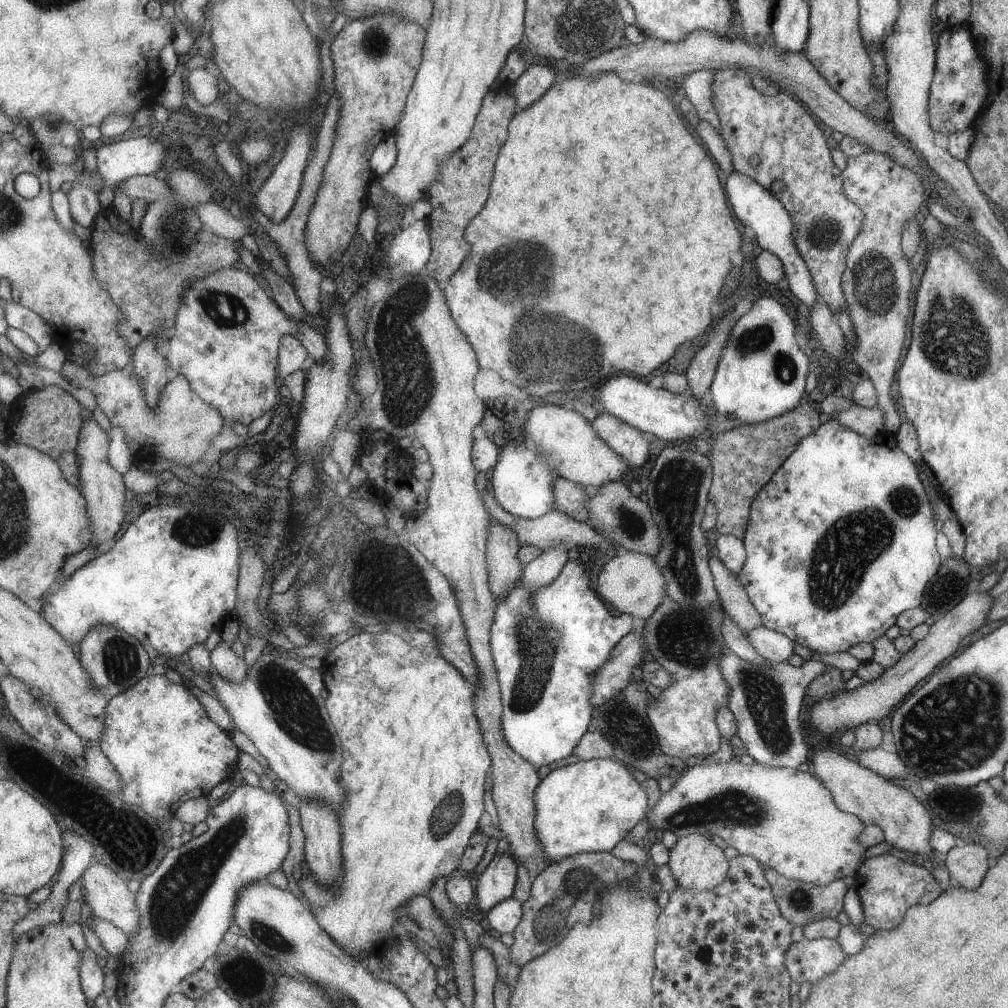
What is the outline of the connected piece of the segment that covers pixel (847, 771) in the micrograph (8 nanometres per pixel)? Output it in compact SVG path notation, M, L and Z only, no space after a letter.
M835 749L832 751L821 751L814 754L810 762L810 772L815 775L828 789L833 796L834 803L844 813L851 813L853 816L858 817L865 826L867 824L875 824L881 828L884 834L884 841L889 845L894 846L895 849L903 852L912 852L921 854L921 856L933 856L935 853L929 848L928 840L931 832L931 820L927 810L913 798L913 794L908 790L903 790L899 786L890 783L882 776L876 775L871 770L865 767L860 767L857 761L847 755L845 751L837 752Z

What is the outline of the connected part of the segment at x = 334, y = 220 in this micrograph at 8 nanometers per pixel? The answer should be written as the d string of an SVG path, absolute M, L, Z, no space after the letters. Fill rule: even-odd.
M383 14L348 20L330 43L330 58L335 73L332 84L340 96L340 109L331 154L325 163L321 184L316 190L316 199L308 212L304 228L304 245L308 257L315 268L326 274L327 270L331 271L335 269L335 266L339 266L339 258L353 238L357 216L361 212L361 200L368 196L367 184L371 182L369 178L373 178L369 156L402 119L406 96L421 66L425 38L426 29L417 23L397 19L394 15Z

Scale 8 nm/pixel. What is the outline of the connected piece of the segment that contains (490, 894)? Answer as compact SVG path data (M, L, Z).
M495 853L478 874L475 884L477 906L484 914L501 899L511 897L515 884L515 860L507 854Z

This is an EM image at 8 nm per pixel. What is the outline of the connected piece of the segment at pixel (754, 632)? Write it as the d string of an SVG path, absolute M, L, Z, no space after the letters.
M763 625L752 628L748 633L745 633L745 636L755 652L767 661L783 662L793 654L793 643L786 636L769 630Z

